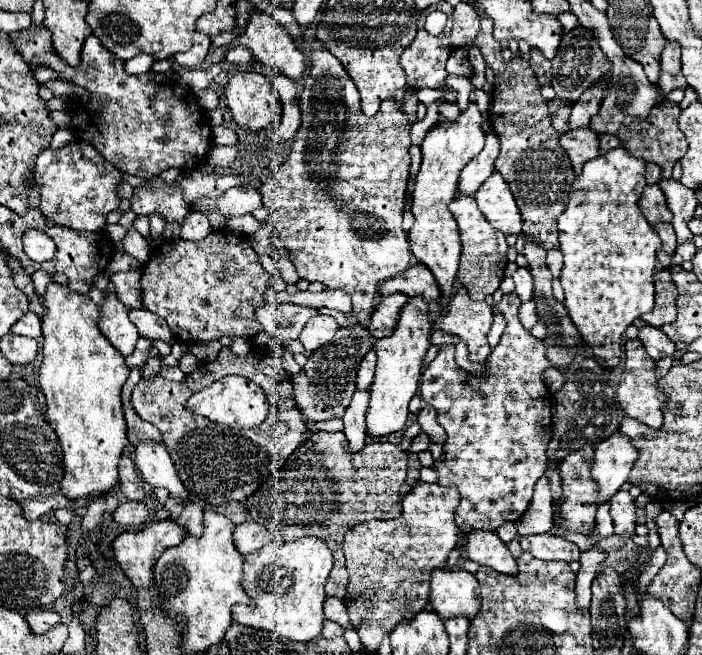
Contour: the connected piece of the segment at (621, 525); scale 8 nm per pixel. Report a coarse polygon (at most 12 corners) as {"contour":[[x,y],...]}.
{"contour":[[626,491],[610,499],[614,533],[632,537],[636,507]]}

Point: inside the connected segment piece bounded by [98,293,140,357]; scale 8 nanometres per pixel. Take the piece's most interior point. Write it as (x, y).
(114, 323)

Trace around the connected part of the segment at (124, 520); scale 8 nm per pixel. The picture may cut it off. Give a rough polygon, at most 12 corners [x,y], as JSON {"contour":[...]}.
{"contour":[[122,501],[114,521],[122,525],[142,525],[148,507],[142,501]]}

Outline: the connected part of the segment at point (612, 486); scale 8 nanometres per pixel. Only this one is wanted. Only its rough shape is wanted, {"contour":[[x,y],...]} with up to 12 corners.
{"contour":[[620,431],[596,445],[598,503],[628,479],[638,449]]}

